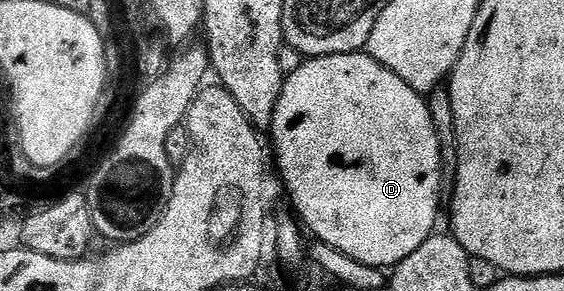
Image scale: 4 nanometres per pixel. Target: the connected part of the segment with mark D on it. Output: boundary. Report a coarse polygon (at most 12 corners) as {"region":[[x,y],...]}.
{"region":[[366,52],[286,75],[298,221],[393,268],[436,233],[427,98]]}

